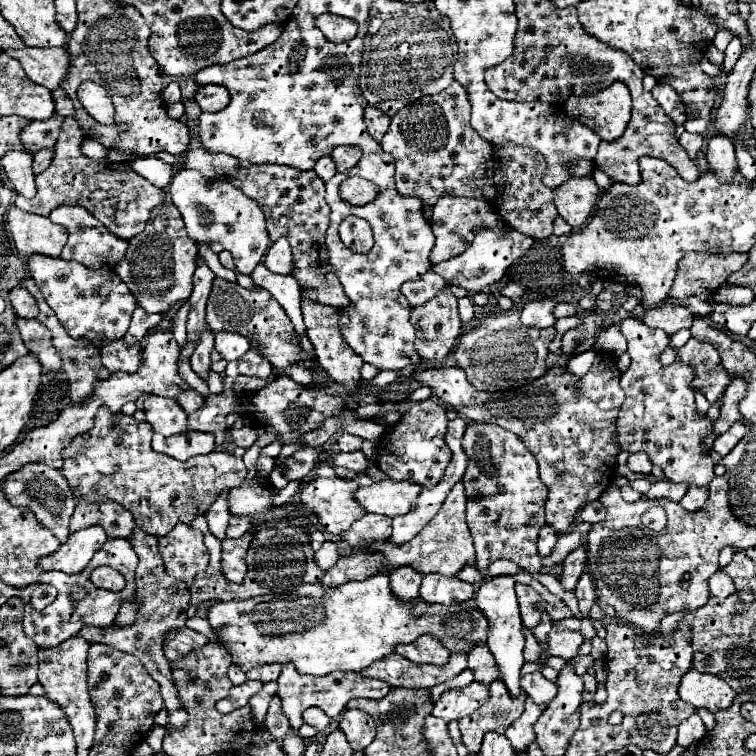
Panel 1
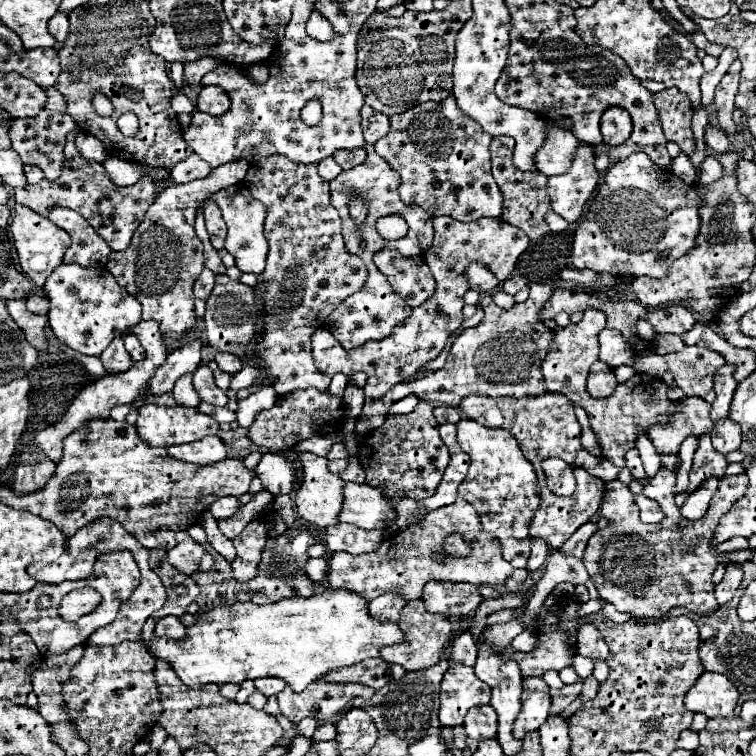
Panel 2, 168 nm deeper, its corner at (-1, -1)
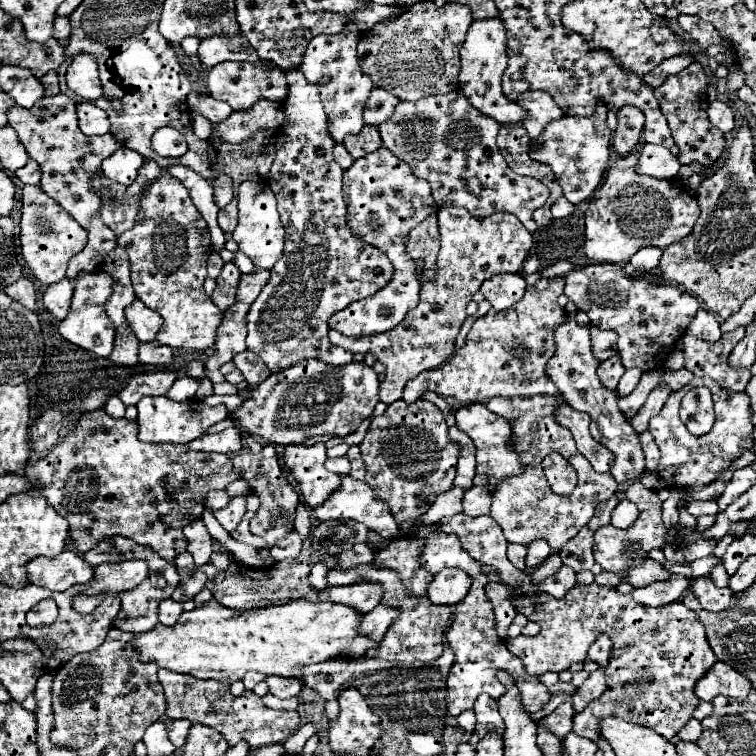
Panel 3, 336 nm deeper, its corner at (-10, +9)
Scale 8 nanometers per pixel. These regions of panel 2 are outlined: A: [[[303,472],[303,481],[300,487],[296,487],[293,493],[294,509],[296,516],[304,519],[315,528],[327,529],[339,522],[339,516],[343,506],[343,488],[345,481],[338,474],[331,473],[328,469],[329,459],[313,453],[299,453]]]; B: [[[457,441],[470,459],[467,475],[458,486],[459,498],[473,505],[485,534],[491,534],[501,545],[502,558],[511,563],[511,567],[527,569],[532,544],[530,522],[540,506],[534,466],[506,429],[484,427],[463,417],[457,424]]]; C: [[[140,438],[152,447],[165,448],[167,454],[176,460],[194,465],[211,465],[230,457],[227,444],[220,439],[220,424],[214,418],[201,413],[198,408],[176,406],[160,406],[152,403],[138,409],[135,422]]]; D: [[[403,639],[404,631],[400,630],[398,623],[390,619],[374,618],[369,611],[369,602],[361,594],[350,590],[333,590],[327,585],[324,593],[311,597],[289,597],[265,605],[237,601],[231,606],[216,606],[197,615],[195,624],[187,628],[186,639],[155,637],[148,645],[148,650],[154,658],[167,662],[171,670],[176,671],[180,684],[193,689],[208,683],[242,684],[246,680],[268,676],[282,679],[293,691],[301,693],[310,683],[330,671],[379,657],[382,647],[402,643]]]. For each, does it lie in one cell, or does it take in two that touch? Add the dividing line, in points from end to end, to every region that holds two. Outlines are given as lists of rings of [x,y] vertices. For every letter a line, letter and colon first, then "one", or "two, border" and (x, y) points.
A: one
B: one
C: two, border (218, 436), (216, 434), (209, 434), (191, 442), (170, 444), (164, 447)
D: one

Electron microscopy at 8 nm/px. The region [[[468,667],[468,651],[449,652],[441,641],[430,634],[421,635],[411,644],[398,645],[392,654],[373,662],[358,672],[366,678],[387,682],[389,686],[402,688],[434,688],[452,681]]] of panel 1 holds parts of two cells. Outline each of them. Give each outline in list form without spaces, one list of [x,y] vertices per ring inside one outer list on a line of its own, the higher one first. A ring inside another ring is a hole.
[[[430,634],[421,635],[411,644],[398,645],[395,653],[415,664],[432,664],[443,666],[449,660],[450,654],[441,641]]]
[[[393,651],[392,654],[365,667],[358,674],[387,682],[389,686],[432,689],[436,685],[444,685],[444,682],[452,681],[467,667],[468,651],[453,652],[443,666],[415,664]]]

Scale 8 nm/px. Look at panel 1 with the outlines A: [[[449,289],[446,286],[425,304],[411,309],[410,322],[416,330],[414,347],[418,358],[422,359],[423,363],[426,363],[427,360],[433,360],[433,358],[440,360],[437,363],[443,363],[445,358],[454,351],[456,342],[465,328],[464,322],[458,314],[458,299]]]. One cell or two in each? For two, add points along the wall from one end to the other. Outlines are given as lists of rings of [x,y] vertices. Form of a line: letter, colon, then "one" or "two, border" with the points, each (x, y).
A: one

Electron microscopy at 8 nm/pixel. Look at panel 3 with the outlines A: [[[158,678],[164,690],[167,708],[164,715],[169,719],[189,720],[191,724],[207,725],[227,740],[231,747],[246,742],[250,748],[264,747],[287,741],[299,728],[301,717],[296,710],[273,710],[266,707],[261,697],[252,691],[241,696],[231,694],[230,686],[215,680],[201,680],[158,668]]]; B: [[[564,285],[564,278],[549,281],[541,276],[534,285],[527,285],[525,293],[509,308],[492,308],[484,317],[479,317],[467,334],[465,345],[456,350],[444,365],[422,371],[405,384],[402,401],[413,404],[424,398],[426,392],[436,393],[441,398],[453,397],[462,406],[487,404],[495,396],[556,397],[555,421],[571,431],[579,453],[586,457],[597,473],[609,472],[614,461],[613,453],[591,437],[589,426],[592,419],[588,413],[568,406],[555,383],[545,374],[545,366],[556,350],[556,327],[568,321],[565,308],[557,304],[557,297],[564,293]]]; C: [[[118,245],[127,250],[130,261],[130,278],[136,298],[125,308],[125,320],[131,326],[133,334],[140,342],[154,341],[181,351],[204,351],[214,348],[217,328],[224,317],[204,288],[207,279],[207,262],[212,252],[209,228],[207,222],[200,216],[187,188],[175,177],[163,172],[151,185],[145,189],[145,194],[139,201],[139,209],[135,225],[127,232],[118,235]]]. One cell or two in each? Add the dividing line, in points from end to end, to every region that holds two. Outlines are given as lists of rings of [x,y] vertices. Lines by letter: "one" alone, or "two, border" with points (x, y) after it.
A: one
B: one
C: two, border (136, 298), (154, 310), (163, 320), (154, 336), (154, 340)

